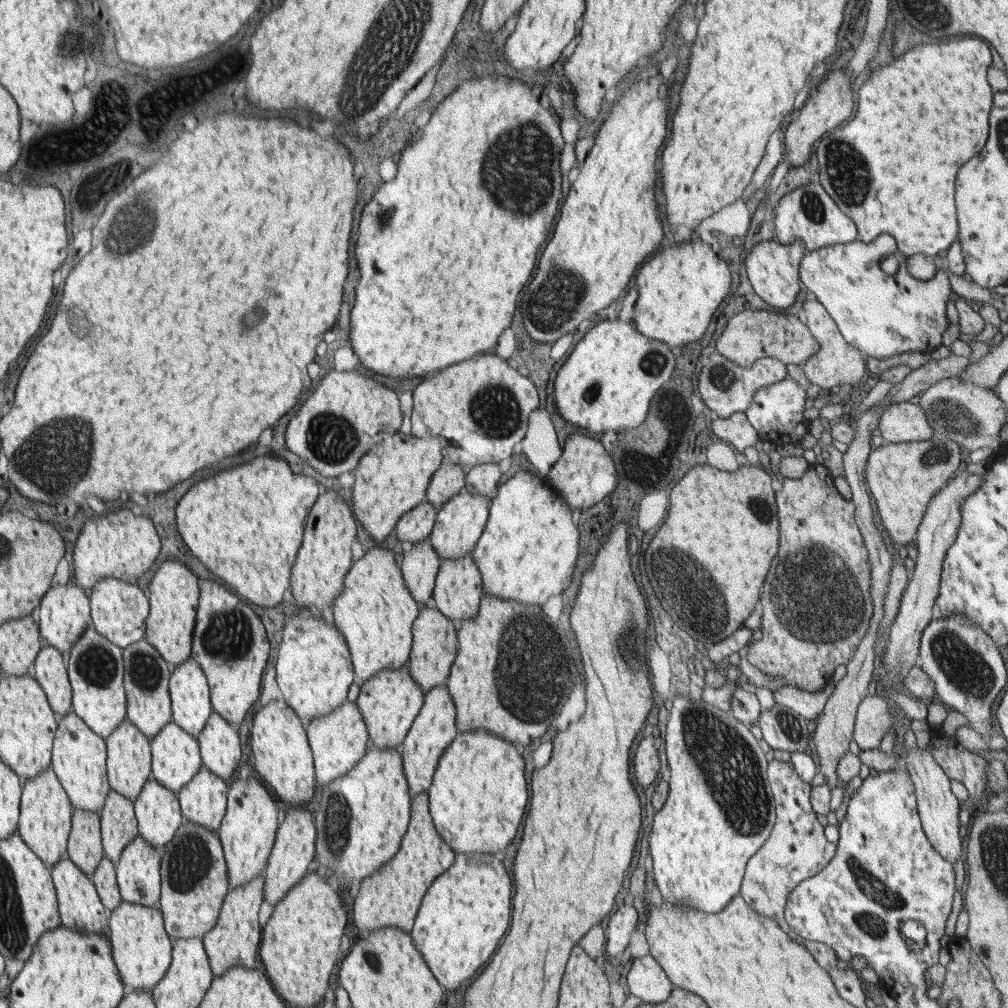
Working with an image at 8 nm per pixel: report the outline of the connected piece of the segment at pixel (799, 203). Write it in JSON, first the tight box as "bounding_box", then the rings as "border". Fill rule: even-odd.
{"bounding_box":[772,184,858,251],"border":[[[804,184],[786,193],[780,198],[778,205],[772,208],[772,212],[775,212],[774,239],[782,244],[790,244],[794,239],[800,239],[804,241],[807,251],[813,251],[825,246],[858,240],[854,220],[848,218],[844,211],[832,202],[832,198],[820,184]]]}

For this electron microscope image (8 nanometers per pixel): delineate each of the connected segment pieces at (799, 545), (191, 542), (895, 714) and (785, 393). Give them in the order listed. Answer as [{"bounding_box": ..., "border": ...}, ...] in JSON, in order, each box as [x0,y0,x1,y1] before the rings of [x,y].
[{"bounding_box":[746,461,873,693],"border":[[[817,461],[810,464],[800,478],[786,478],[782,490],[775,492],[780,550],[764,582],[764,614],[759,627],[762,638],[748,644],[746,657],[767,675],[787,678],[789,684],[811,693],[822,690],[832,679],[835,668],[846,665],[856,654],[873,615],[871,566],[868,549],[855,520],[855,505],[838,493],[832,478],[824,463]]]},{"bounding_box":[176,458,320,606],"border":[[[254,458],[248,464],[224,470],[206,482],[198,482],[176,508],[178,532],[194,556],[222,582],[258,606],[278,606],[290,586],[290,570],[302,546],[307,517],[311,514],[320,488],[312,477],[296,478],[290,465],[280,458]]]},{"bounding_box":[853,694,910,751],"border":[[[868,694],[859,704],[853,740],[864,751],[878,749],[885,734],[910,724],[902,710],[894,710],[884,698]]]},{"bounding_box":[744,377,810,446],"border":[[[787,377],[782,382],[756,390],[752,404],[744,413],[754,429],[758,433],[766,435],[770,443],[774,443],[776,446],[799,444],[804,435],[810,431],[809,421],[804,418],[806,400],[806,390],[802,386],[798,386],[792,378]]]}]

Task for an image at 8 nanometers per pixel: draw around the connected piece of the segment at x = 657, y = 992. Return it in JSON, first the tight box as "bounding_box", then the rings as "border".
{"bounding_box":[627,953,675,1004],"border":[[[650,953],[633,960],[627,981],[630,993],[643,1003],[660,1004],[675,990],[660,963]]]}

